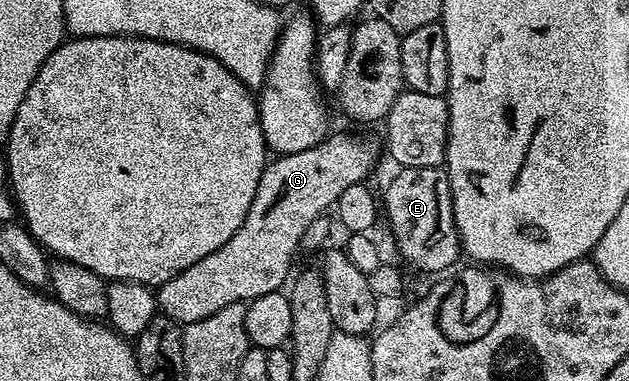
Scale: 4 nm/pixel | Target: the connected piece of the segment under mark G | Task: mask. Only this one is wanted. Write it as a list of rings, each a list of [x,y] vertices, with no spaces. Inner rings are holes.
[[[335,132],[328,133],[313,148],[305,148],[305,152],[272,157],[257,184],[257,196],[253,196],[253,204],[249,204],[249,212],[235,235],[224,246],[217,248],[217,252],[209,252],[209,256],[197,260],[197,264],[185,268],[158,287],[157,306],[162,317],[180,324],[196,322],[205,320],[205,316],[213,312],[221,312],[221,308],[229,308],[229,304],[246,304],[274,290],[282,291],[288,281],[287,273],[291,270],[291,257],[300,253],[299,241],[305,230],[313,220],[326,215],[334,207],[345,188],[353,188],[353,184],[358,182],[366,183],[374,166],[375,158],[361,139]]]

